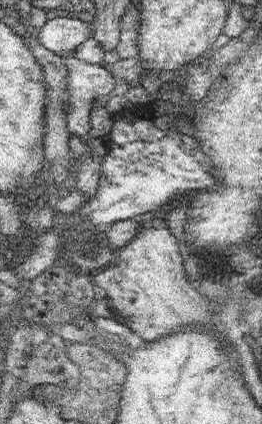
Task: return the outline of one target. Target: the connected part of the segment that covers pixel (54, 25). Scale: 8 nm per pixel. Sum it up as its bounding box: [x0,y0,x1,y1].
[38,17,91,57]

